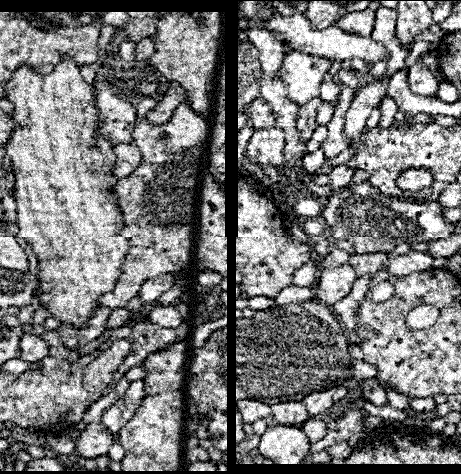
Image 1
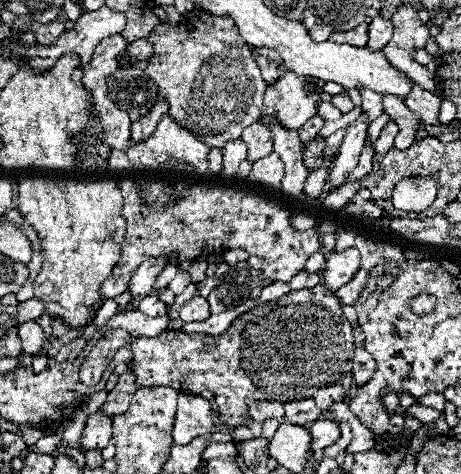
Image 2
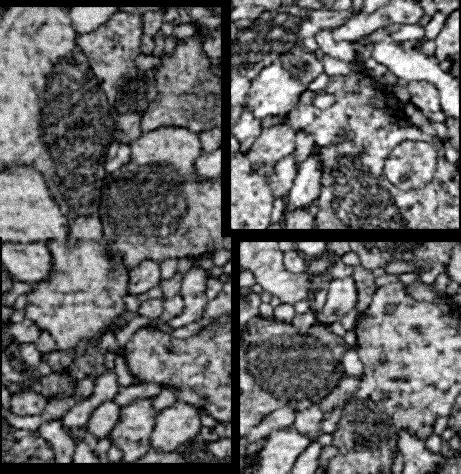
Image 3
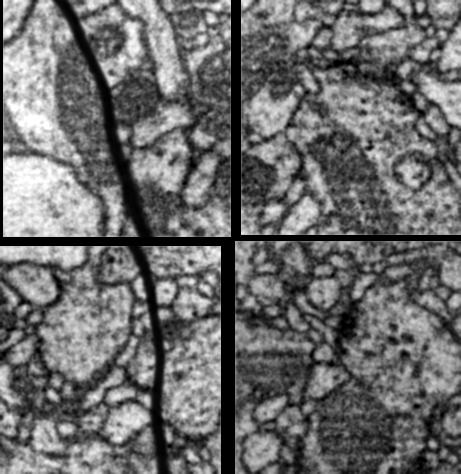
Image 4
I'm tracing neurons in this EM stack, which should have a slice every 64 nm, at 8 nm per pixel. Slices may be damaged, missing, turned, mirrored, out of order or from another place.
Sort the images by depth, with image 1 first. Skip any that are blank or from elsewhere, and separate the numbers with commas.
1, 2, 3, 4

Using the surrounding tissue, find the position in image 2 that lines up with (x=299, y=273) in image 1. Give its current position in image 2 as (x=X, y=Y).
(x=311, y=257)

